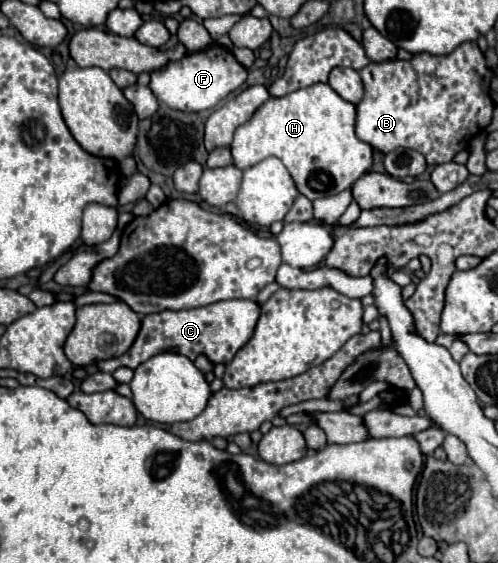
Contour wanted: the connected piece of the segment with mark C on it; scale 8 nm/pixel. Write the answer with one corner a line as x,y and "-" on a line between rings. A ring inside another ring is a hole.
222,300
194,310
162,310
156,314
148,314
142,318
140,332
130,350
118,358
98,362
98,368
110,374
120,366
128,366
134,370
138,364
166,350
184,354
190,360
196,360
200,354
204,354
214,364
220,362
230,364
236,352
252,338
258,318
260,318
260,304
256,300

